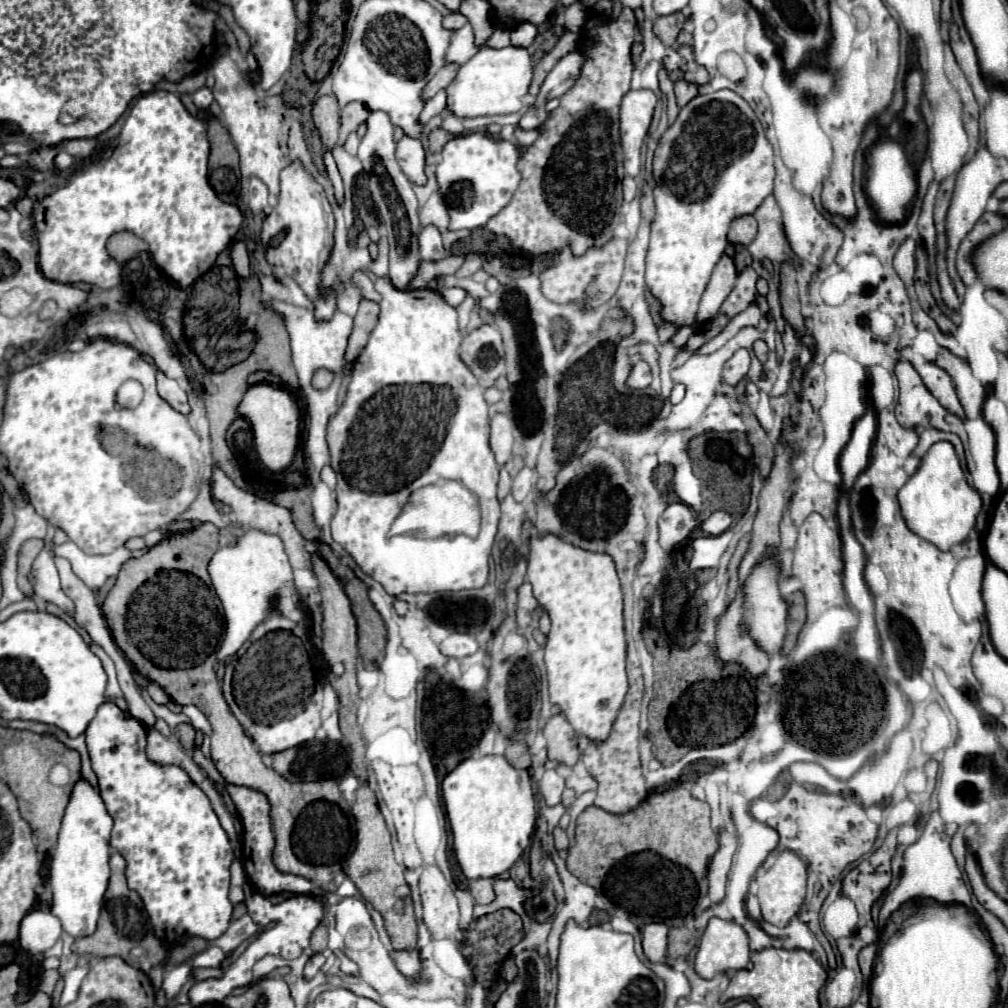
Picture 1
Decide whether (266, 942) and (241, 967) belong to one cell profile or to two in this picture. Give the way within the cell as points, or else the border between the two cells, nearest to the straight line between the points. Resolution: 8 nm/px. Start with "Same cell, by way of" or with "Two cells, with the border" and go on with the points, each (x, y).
Same cell, by way of (249, 962)

